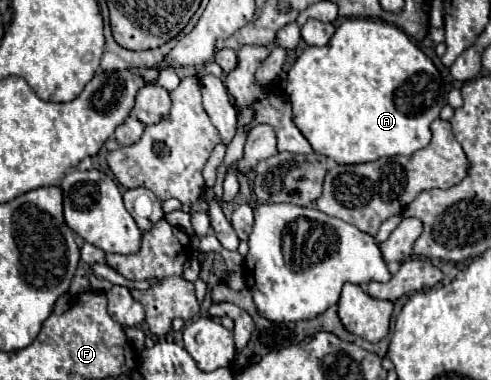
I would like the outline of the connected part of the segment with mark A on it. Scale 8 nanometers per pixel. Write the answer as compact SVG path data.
M353 18L353 20L345 20L335 36L329 40L329 44L325 46L309 46L303 50L303 54L297 58L295 66L289 70L287 74L287 86L285 86L285 96L289 100L289 104L293 106L293 122L297 124L297 128L303 132L303 136L309 140L311 148L327 158L333 158L337 164L363 164L363 162L373 162L379 160L383 156L395 156L395 154L413 154L421 148L425 148L431 140L431 122L435 118L439 118L439 110L447 104L447 92L445 86L441 82L441 74L435 68L435 64L407 38L407 34L403 30L399 30L393 24L387 22L377 22L377 20L361 20L361 18Z

